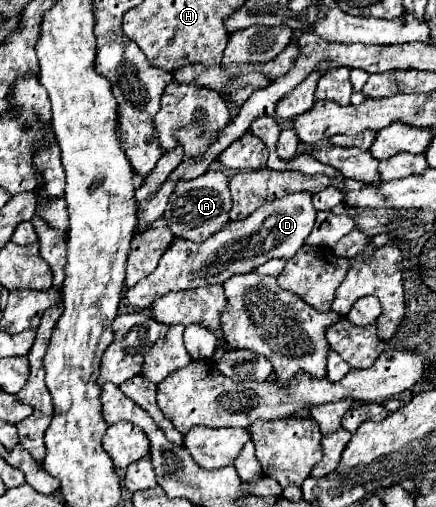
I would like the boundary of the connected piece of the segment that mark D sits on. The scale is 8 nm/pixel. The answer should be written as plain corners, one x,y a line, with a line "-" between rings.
292,193
264,207
256,209
250,217
242,221
230,221
228,227
206,239
204,243
192,243
184,239
174,239
174,243
164,251
158,267
148,277
140,279
134,287
126,291
130,305
146,309
160,295
170,291
184,291
196,287
218,285
238,273
250,273
258,265
270,261
272,257
290,259
304,245
316,221
316,209
312,207
312,195

